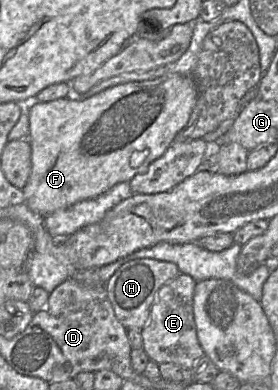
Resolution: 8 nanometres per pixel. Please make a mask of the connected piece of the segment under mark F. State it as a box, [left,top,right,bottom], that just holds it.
[23,73,197,216]

